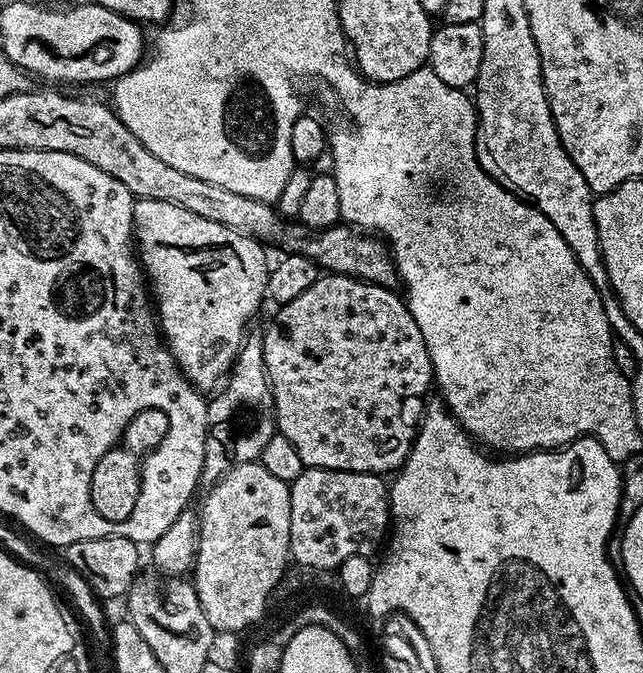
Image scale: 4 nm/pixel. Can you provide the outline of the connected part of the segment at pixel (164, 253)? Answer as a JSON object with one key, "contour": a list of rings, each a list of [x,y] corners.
{"contour":[[[154,198],[137,199],[133,203],[132,227],[134,229],[134,240],[138,245],[138,259],[146,273],[146,280],[150,285],[151,295],[154,297],[154,308],[158,313],[160,330],[168,348],[172,351],[176,363],[180,365],[181,370],[188,377],[188,381],[194,387],[199,388],[201,392],[211,393],[227,377],[232,362],[236,359],[236,353],[240,351],[240,346],[246,339],[246,333],[249,331],[249,329],[247,330],[248,323],[251,322],[252,315],[259,310],[260,303],[265,303],[268,290],[268,273],[270,271],[270,259],[268,260],[267,254],[264,253],[265,245],[246,234],[235,232],[233,228],[227,228],[218,222],[210,222],[210,218],[202,218],[202,214],[190,214],[190,210],[186,210],[174,202],[158,202]]]}

